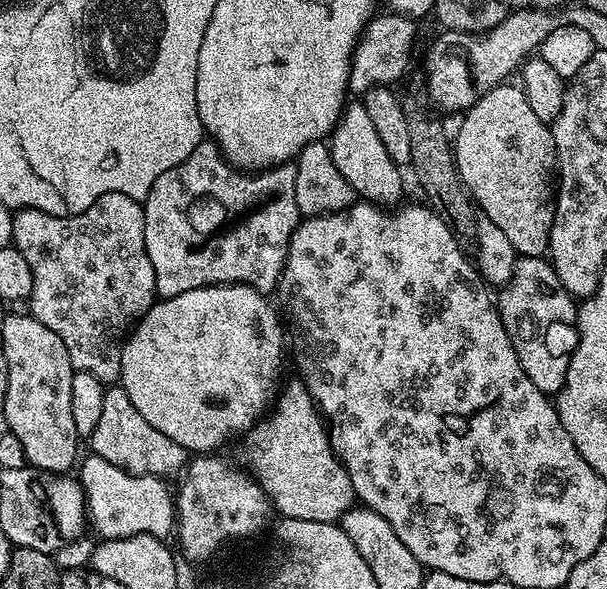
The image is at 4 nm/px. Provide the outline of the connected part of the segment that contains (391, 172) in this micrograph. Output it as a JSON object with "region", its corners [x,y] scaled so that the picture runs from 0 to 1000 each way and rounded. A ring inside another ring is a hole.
{"region":[[[580,171],[568,178],[544,229],[544,253],[550,278],[555,280],[557,292],[570,299],[570,309],[598,341],[634,353],[651,351],[666,329],[661,284],[654,282],[649,272],[643,272],[643,258],[636,258],[623,222],[610,205],[610,195],[603,192],[598,171]]]}

